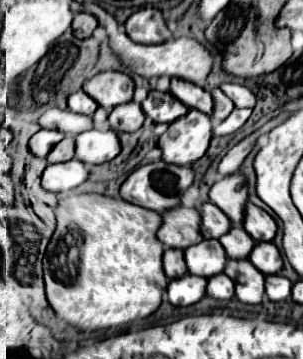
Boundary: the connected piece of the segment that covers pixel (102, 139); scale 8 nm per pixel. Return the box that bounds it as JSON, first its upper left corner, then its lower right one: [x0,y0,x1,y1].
[75,129,119,165]

